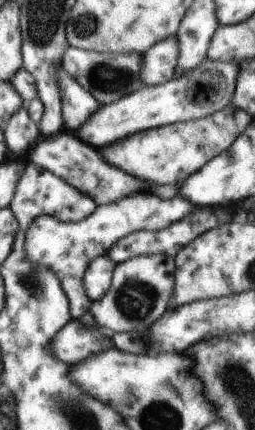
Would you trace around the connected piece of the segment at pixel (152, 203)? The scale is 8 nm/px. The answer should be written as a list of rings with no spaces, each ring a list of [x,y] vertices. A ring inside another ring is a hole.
[[[141,194],[141,196],[129,196],[129,200],[119,200],[117,204],[97,206],[97,212],[93,212],[93,216],[79,220],[77,224],[63,224],[57,222],[55,218],[39,215],[24,236],[25,254],[29,257],[33,268],[49,272],[55,280],[60,281],[64,295],[68,299],[71,321],[75,321],[90,311],[87,310],[89,300],[82,284],[84,272],[96,259],[95,256],[105,255],[117,240],[123,239],[129,232],[135,232],[139,228],[148,231],[165,228],[171,222],[181,220],[189,210],[191,210],[189,202],[179,196],[171,200],[159,200],[151,194]]]

